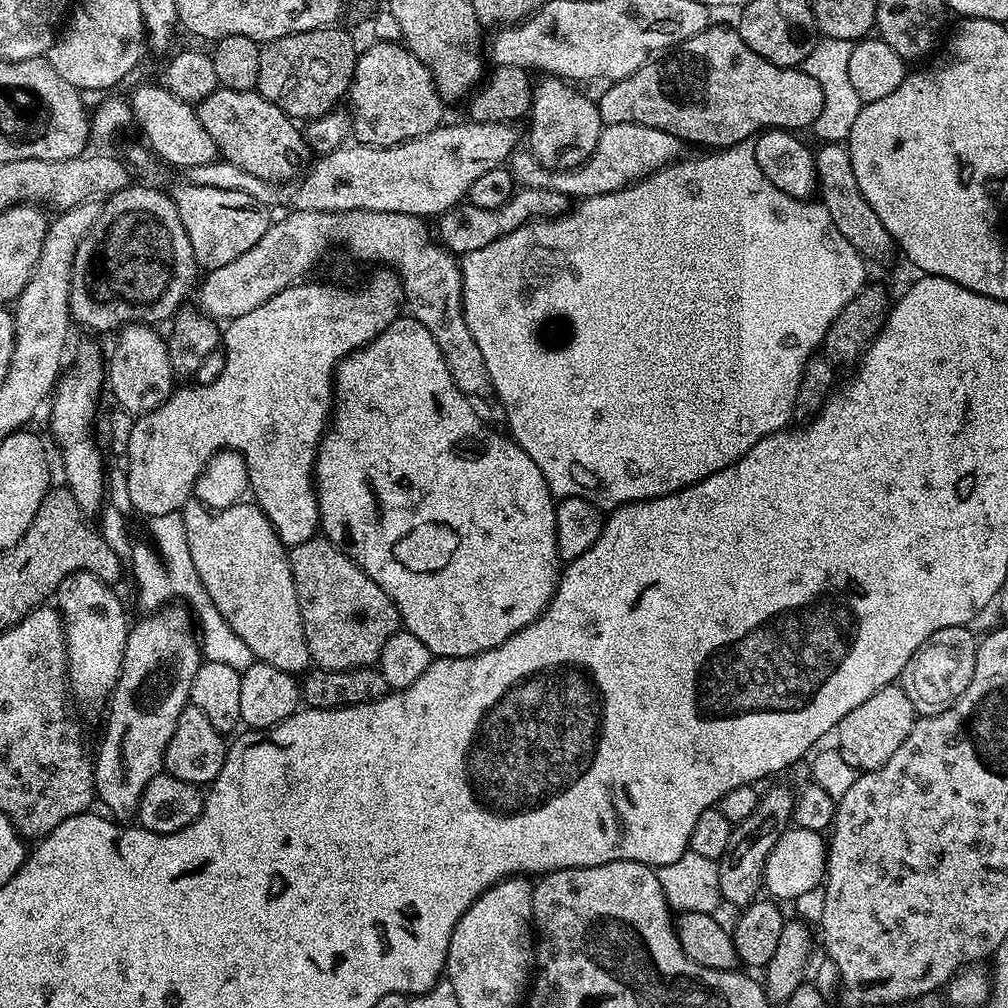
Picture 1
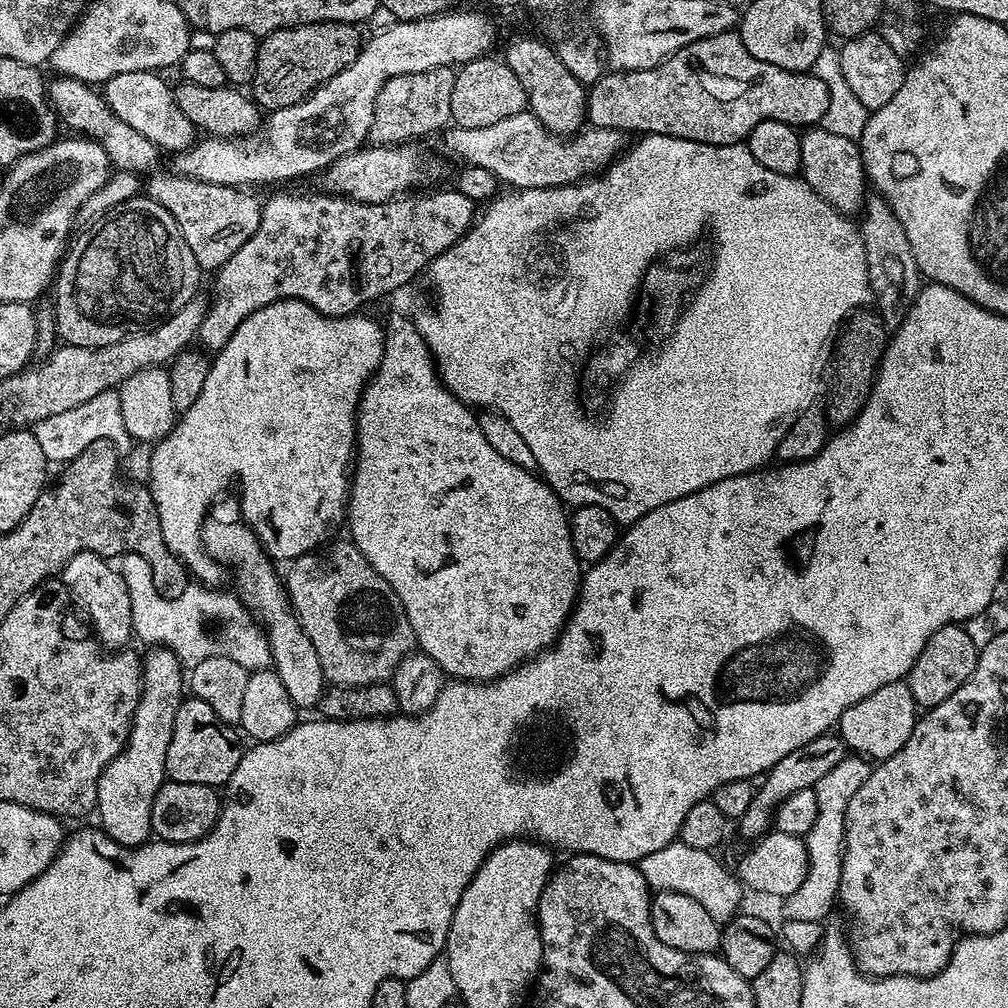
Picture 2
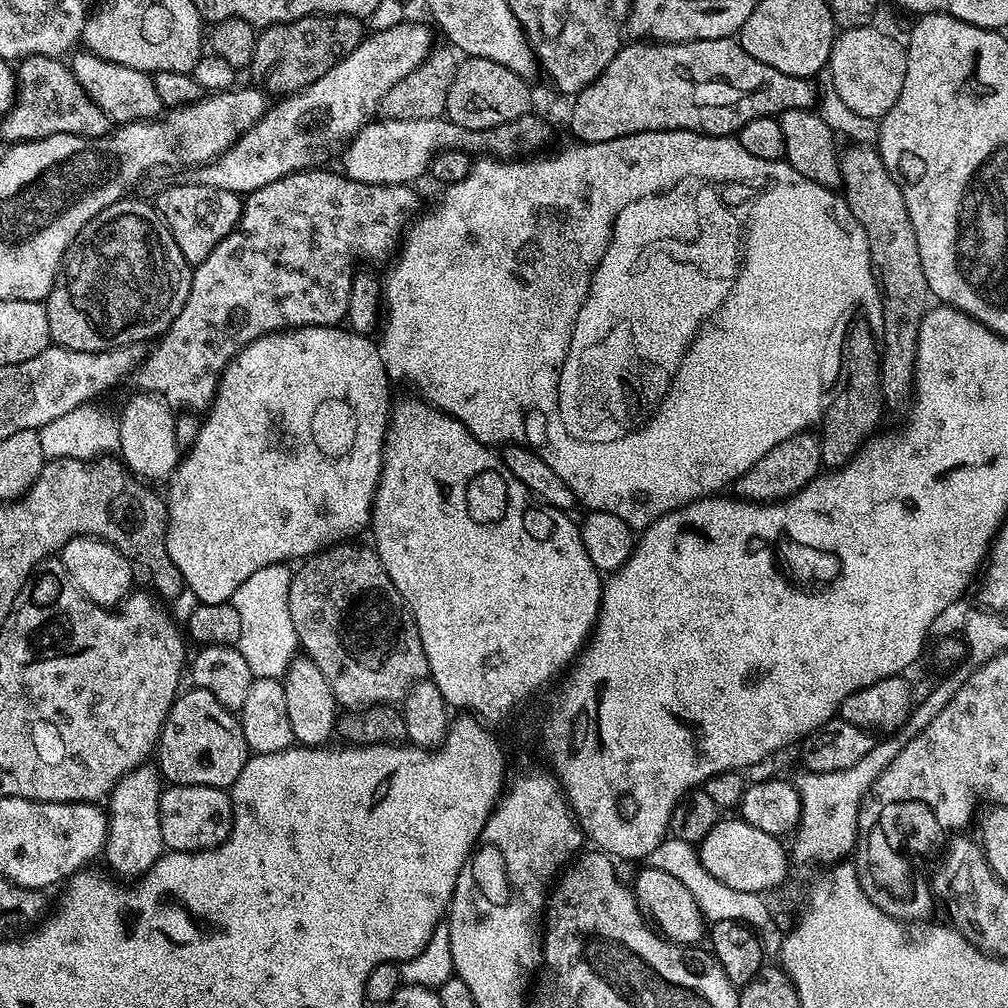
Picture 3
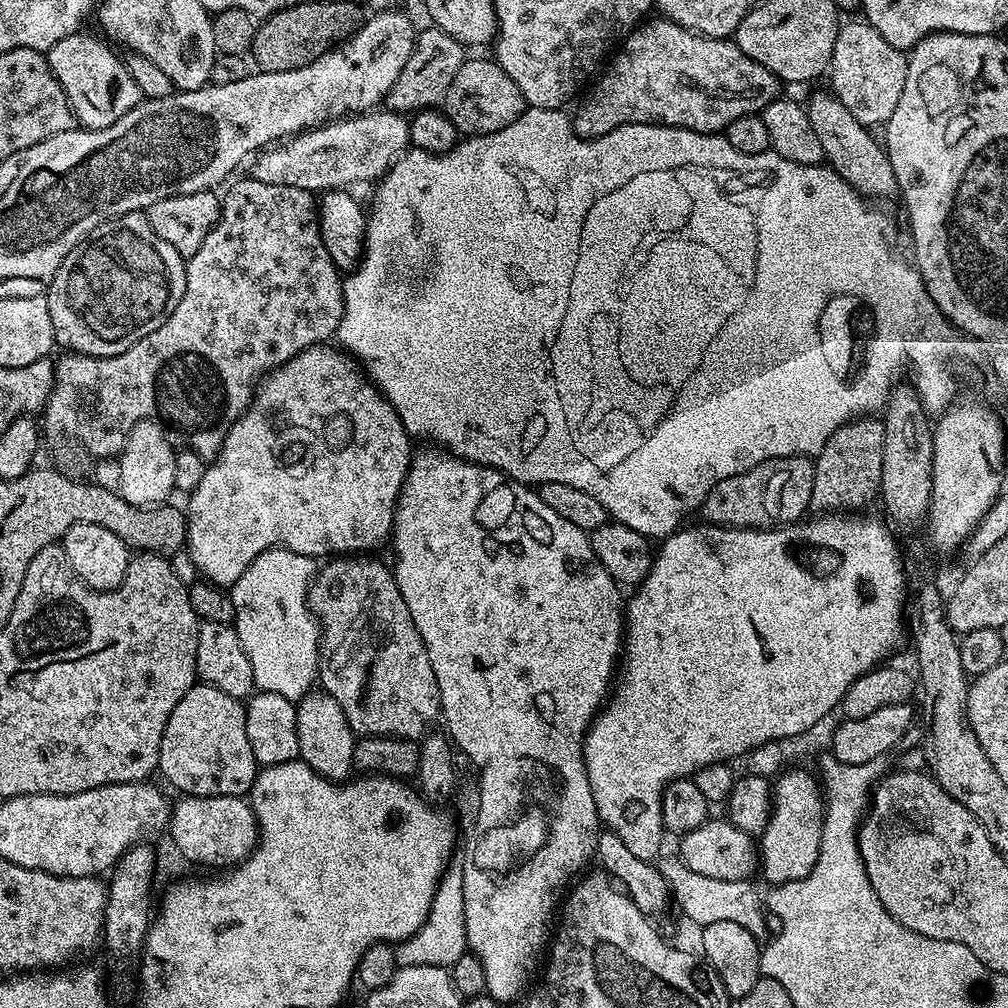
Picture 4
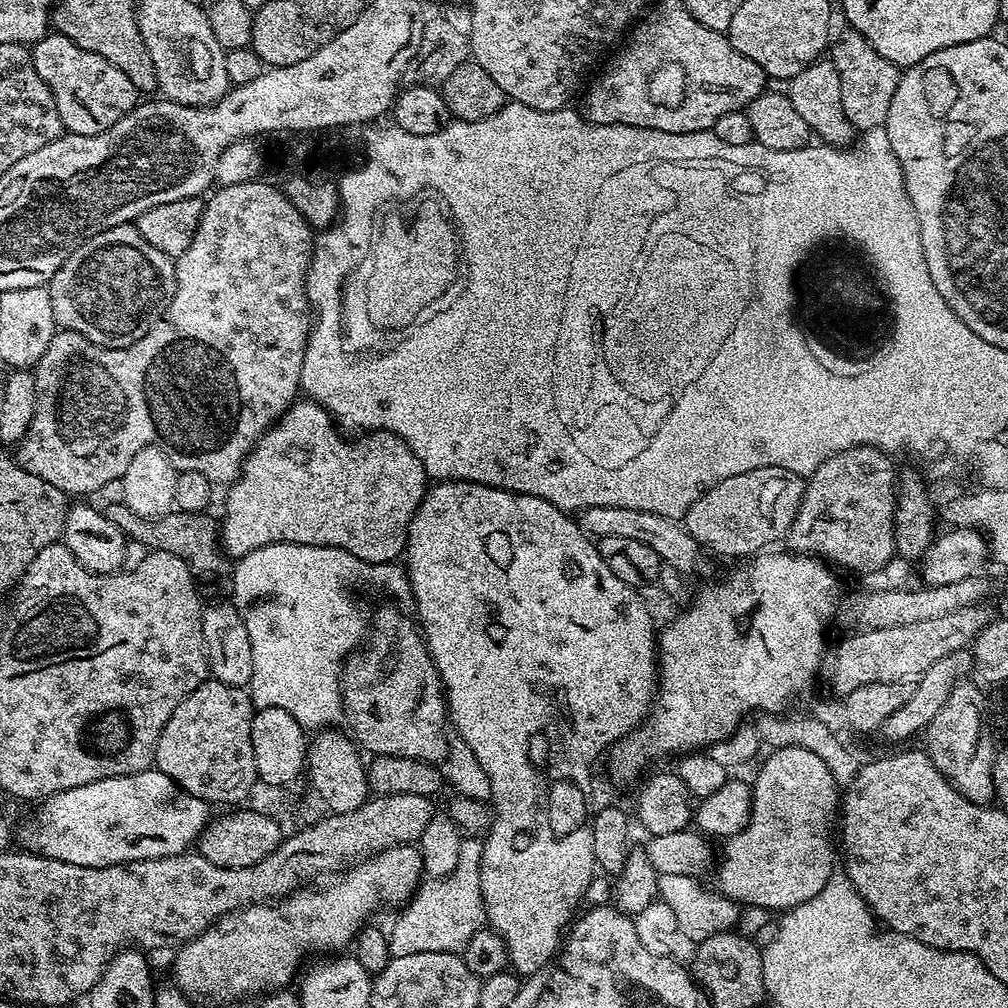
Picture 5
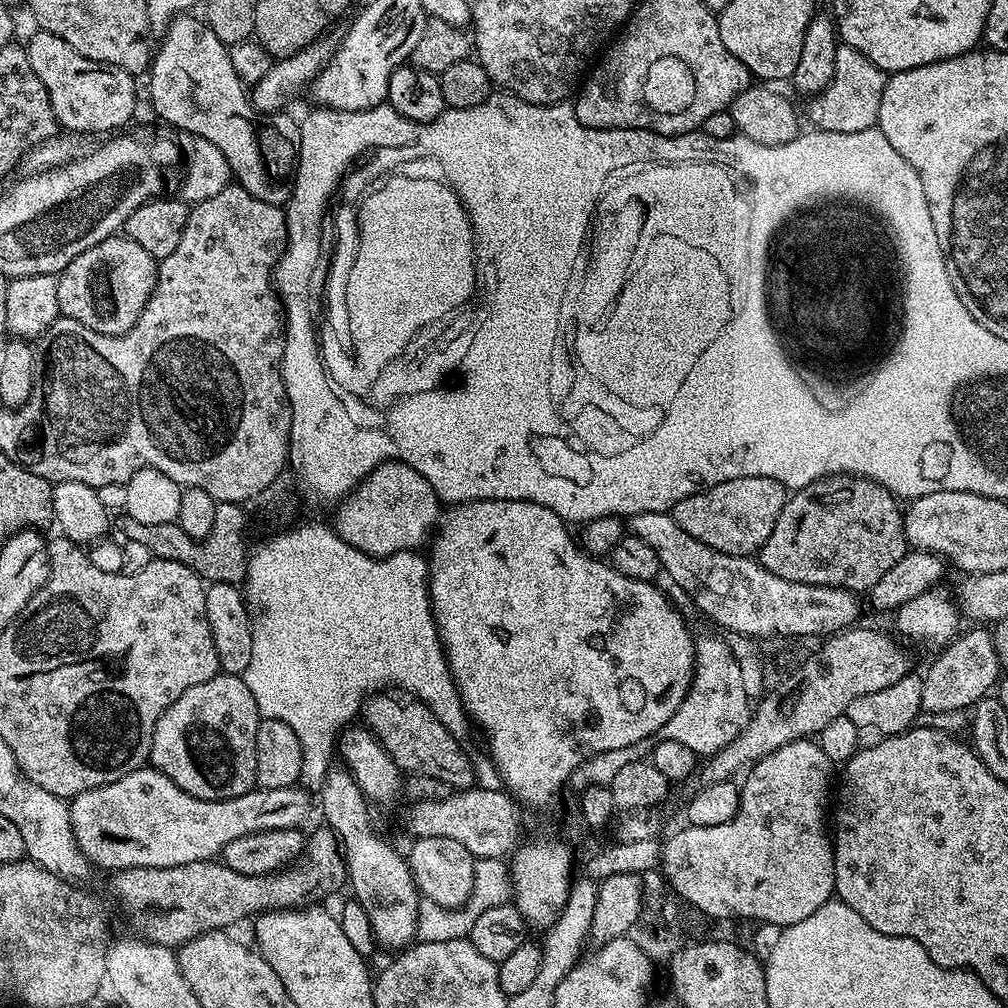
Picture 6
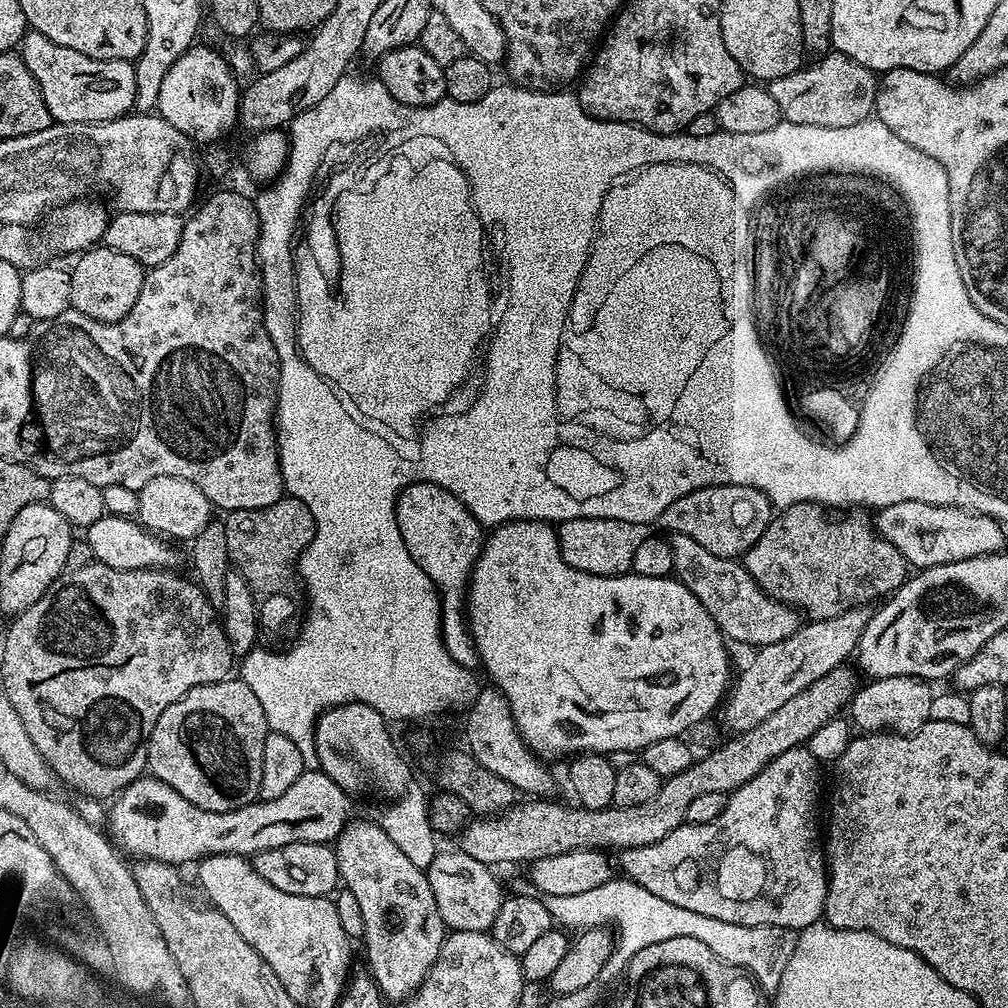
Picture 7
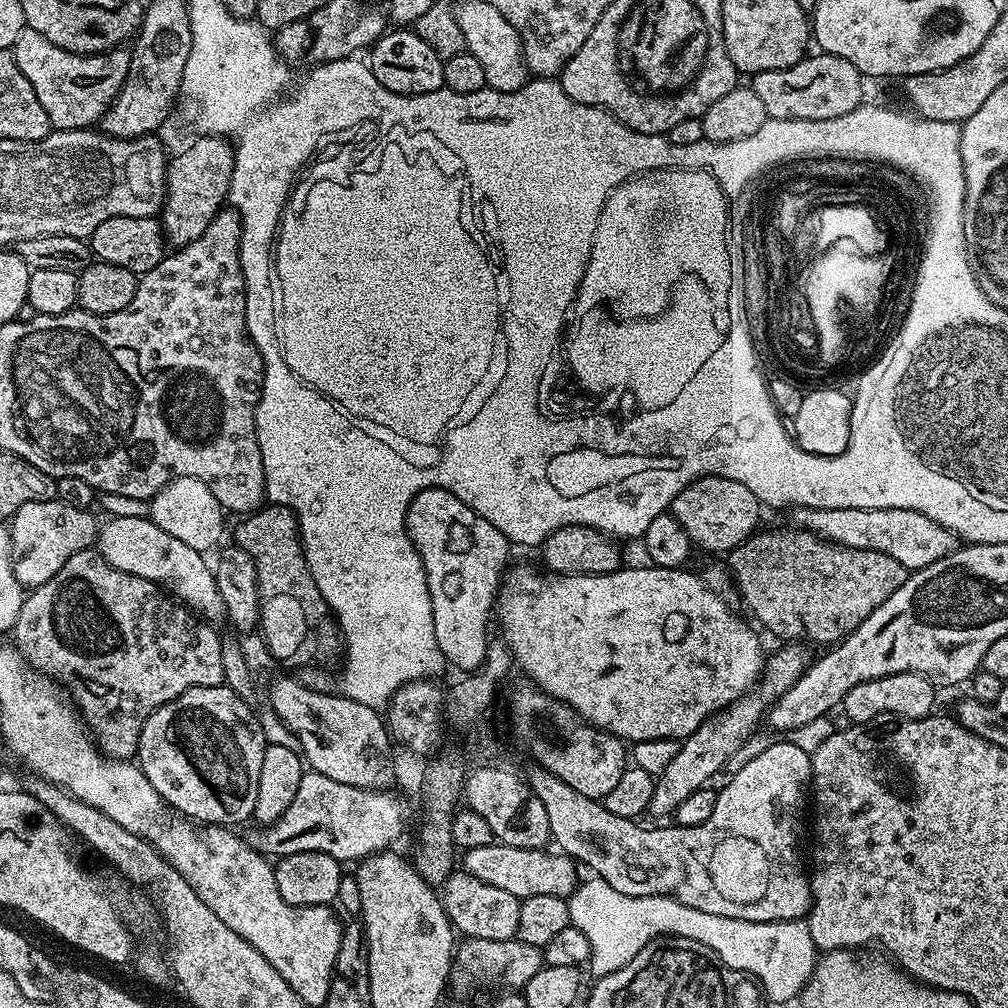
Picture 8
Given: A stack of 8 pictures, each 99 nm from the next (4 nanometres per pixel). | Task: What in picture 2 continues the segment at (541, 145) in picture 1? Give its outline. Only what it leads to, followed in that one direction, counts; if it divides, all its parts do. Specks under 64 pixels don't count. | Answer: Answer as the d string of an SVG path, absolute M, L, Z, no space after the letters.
M516 36L502 53L502 59L510 66L510 70L514 70L514 74L518 74L518 82L522 82L522 90L526 90L527 111L536 116L548 132L554 136L571 138L585 127L588 111L585 85L580 84L570 70L566 70L551 43L543 44L532 36Z

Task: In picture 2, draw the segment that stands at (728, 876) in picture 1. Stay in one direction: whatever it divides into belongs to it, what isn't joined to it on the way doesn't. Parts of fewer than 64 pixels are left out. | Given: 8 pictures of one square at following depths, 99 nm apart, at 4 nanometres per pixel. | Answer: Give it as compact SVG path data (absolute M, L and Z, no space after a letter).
M836 734L819 736L806 742L806 746L798 746L798 750L790 750L790 754L786 754L786 758L782 758L768 769L766 775L759 781L761 784L758 784L754 798L750 802L750 810L746 810L746 814L742 814L739 818L738 827L741 834L752 836L751 838L767 836L774 824L776 805L790 798L790 794L798 794L798 790L814 788L818 780L829 774L845 756L844 742Z

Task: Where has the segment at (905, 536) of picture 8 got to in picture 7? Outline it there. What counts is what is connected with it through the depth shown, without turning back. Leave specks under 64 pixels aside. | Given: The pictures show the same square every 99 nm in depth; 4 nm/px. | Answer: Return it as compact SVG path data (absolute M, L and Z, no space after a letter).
M894 502L894 506L886 506L875 513L874 527L876 533L886 538L886 542L890 542L916 570L1003 552L1006 548L1005 525L994 518L981 512L970 512L967 508L938 506L930 502Z

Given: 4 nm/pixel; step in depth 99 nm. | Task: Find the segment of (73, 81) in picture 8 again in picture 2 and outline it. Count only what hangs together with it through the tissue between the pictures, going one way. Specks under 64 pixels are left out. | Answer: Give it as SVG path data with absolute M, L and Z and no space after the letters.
M156 72L114 74L114 78L104 81L102 95L110 110L114 110L114 114L118 114L126 126L134 126L138 134L150 138L157 148L168 154L185 152L196 143L198 129L192 125L190 118L186 118L186 114L182 114L182 110L178 110L173 85L168 85L160 76L163 75Z

